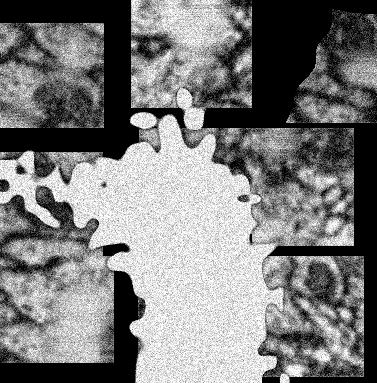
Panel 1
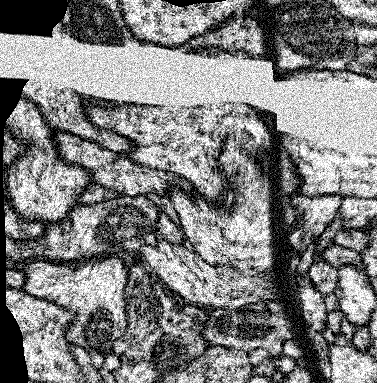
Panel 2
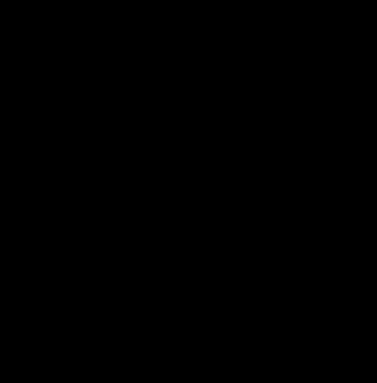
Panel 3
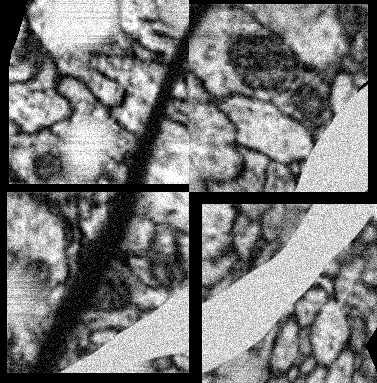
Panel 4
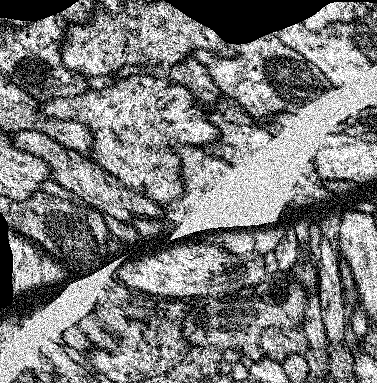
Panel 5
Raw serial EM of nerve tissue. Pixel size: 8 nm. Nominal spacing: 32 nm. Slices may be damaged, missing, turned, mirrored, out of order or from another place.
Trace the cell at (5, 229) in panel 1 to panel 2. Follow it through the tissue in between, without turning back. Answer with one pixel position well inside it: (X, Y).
(286, 32)

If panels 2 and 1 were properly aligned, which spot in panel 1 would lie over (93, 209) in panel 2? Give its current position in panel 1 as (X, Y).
(34, 70)

